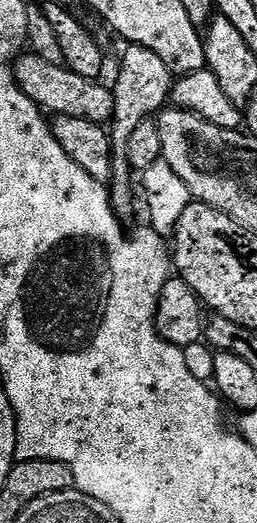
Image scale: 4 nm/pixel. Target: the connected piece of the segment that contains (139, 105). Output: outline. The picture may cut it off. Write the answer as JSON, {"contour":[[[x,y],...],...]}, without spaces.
{"contour":[[[129,45],[125,49],[127,52],[122,56],[122,65],[118,68],[118,77],[112,83],[112,91],[114,94],[114,118],[108,125],[110,134],[110,144],[114,148],[114,161],[112,162],[112,174],[108,181],[108,191],[110,193],[110,205],[112,210],[117,214],[119,220],[126,222],[134,212],[134,179],[136,173],[130,167],[130,159],[126,157],[128,154],[128,144],[132,142],[132,134],[136,134],[136,126],[140,126],[144,121],[157,117],[159,113],[167,107],[168,101],[172,96],[172,89],[176,79],[173,72],[168,66],[164,66],[164,62],[158,55],[152,54],[152,50],[148,50],[144,46]]]}

